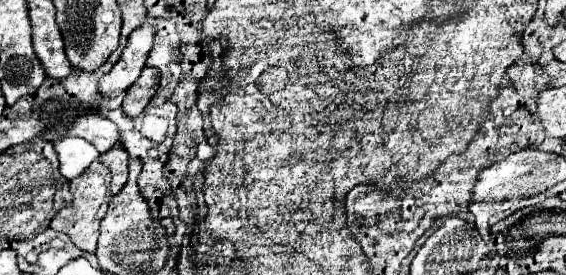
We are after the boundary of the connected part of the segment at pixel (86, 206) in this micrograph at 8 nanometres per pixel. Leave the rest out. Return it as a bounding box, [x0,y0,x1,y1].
[50,160,112,252]

